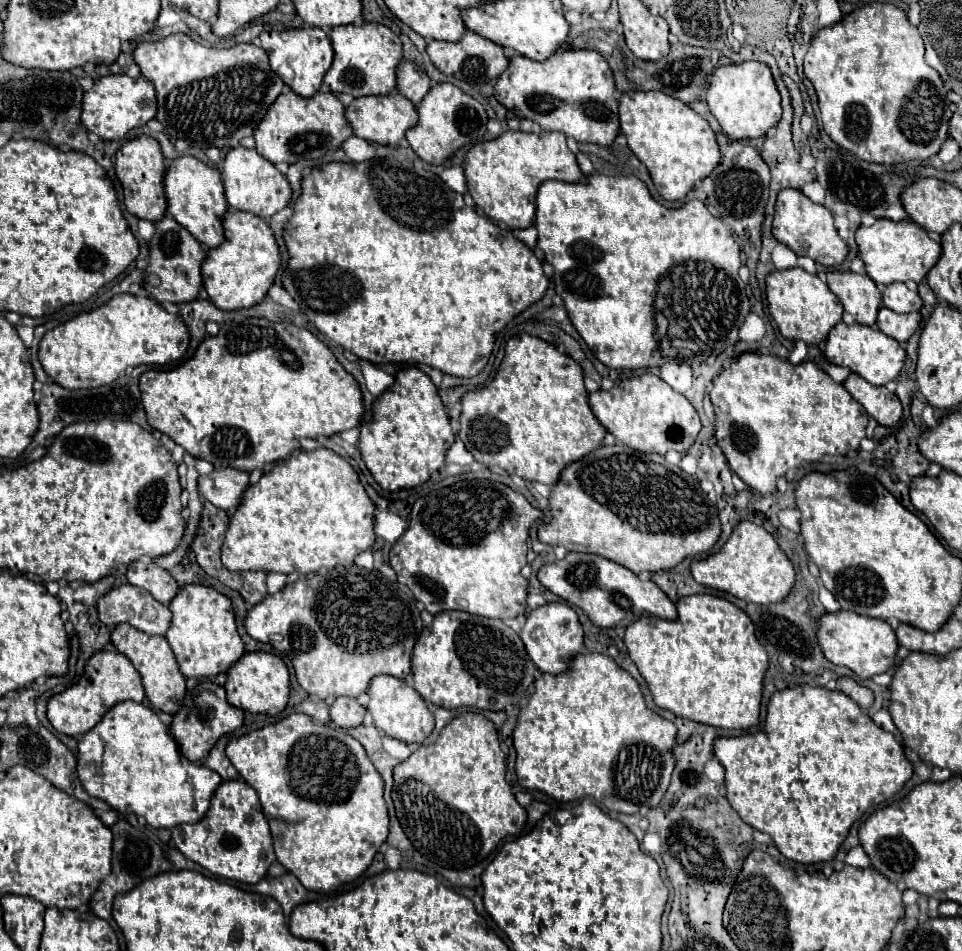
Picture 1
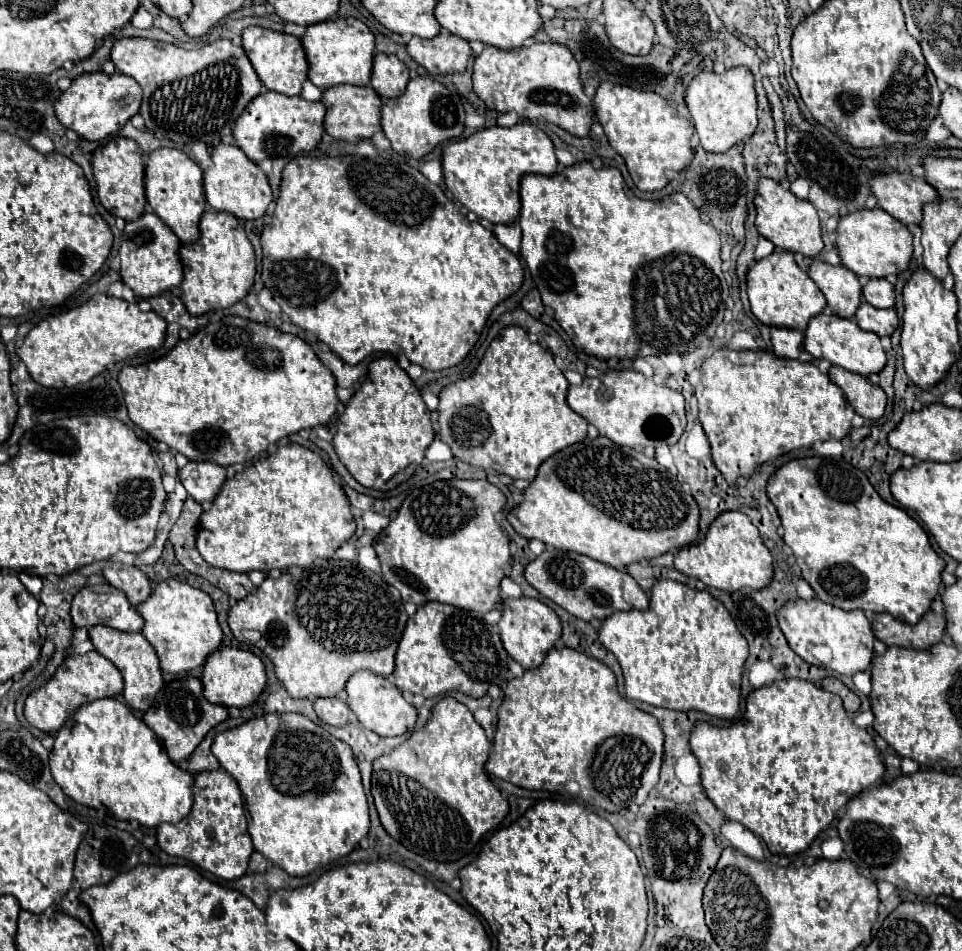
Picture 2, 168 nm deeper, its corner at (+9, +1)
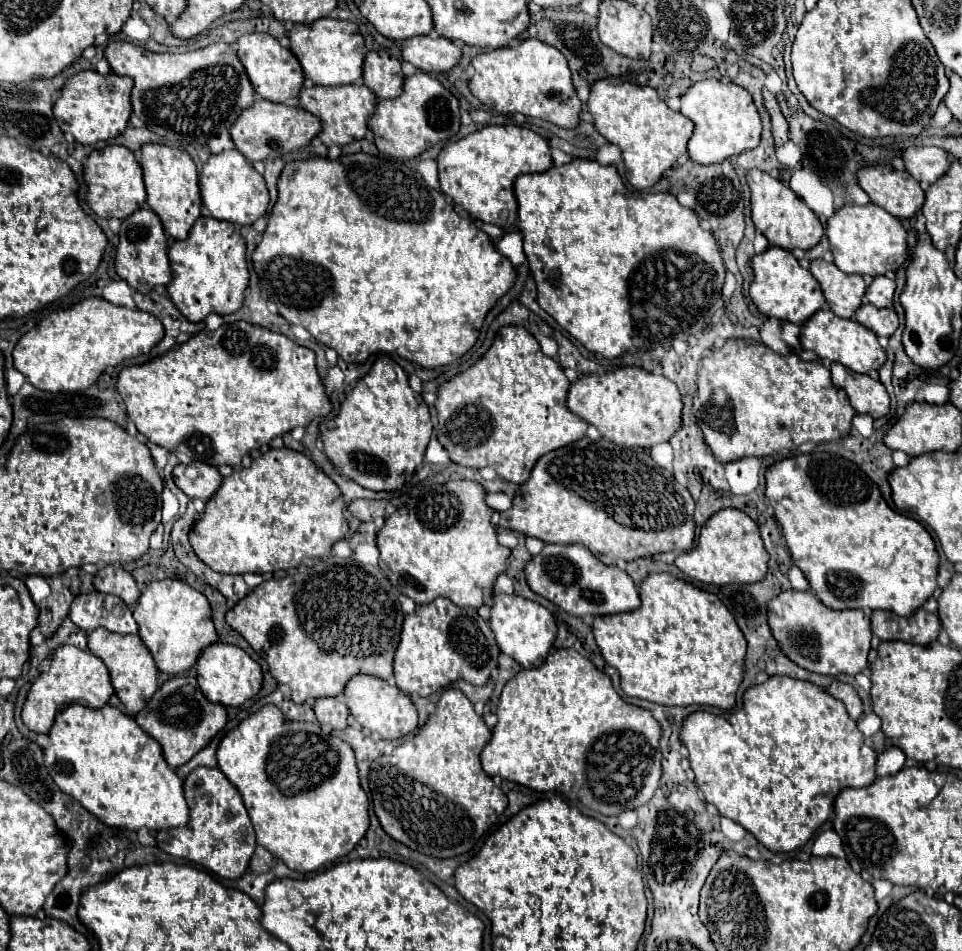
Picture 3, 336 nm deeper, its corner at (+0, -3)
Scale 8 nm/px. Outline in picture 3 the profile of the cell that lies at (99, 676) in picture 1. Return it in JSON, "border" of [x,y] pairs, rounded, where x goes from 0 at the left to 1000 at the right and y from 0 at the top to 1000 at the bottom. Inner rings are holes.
{"border":[[[67,678],[67,680],[58,682],[54,695],[44,703],[42,712],[31,722],[25,746],[23,746],[23,758],[35,771],[50,771],[54,767],[56,754],[69,741],[85,739],[96,746],[104,746],[112,739],[112,735],[116,731],[119,731],[119,722],[116,722],[108,695],[104,695],[94,685],[85,685],[81,680]]]}

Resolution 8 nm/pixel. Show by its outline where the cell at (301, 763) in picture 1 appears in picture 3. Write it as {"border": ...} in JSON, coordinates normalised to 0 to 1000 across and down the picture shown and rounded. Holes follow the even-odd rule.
{"border":[[[277,741],[262,750],[247,764],[237,769],[227,783],[227,807],[241,825],[252,834],[260,861],[264,865],[266,884],[301,914],[324,918],[362,899],[385,870],[383,838],[374,828],[368,790],[353,775],[335,769],[331,760],[297,758],[289,743]]]}

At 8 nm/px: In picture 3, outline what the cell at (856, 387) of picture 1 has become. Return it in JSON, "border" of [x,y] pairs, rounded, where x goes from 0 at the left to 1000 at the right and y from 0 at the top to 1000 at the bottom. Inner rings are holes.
{"border":[[[865,382],[863,390],[865,390],[865,403],[881,413],[890,434],[900,434],[909,441],[923,436],[925,417],[915,401],[906,399],[904,394],[888,392],[873,382]]]}

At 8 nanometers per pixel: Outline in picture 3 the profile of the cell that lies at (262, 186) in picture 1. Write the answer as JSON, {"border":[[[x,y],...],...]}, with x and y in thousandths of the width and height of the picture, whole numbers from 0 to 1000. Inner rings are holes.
{"border":[[[245,157],[220,163],[214,169],[208,182],[208,203],[212,218],[216,218],[220,228],[245,237],[262,237],[266,230],[279,224],[281,216],[281,205],[274,186]]]}

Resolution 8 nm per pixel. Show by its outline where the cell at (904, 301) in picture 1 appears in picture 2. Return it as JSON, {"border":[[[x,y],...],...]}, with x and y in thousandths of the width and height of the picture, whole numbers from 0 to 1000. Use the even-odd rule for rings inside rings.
{"border":[[[905,293],[899,302],[897,302],[897,314],[914,325],[922,325],[930,321],[930,308],[928,308],[928,300],[922,293]]]}

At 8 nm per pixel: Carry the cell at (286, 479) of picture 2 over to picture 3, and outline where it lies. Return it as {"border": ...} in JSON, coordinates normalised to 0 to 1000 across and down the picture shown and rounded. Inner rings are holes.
{"border":[[[295,470],[295,472],[281,472],[281,474],[277,474],[274,478],[270,478],[268,483],[264,483],[260,491],[243,493],[243,497],[241,497],[239,502],[233,502],[231,512],[227,514],[225,523],[220,523],[220,525],[214,529],[214,537],[204,546],[204,550],[202,550],[200,558],[198,558],[198,571],[200,571],[202,579],[204,579],[204,584],[206,584],[216,596],[220,596],[220,598],[225,598],[225,600],[229,600],[229,603],[249,603],[249,605],[254,605],[254,603],[258,603],[258,600],[262,600],[262,603],[285,603],[285,600],[289,600],[289,598],[299,600],[299,598],[308,598],[316,588],[333,588],[333,586],[339,586],[339,584],[345,581],[345,573],[347,573],[349,569],[358,567],[358,565],[362,563],[362,558],[364,558],[364,556],[362,556],[362,548],[360,548],[360,544],[358,544],[358,537],[360,537],[360,529],[358,529],[358,525],[356,525],[356,518],[353,518],[351,510],[349,510],[322,481],[318,481],[316,476],[304,474],[304,472],[299,472],[299,470]]]}

